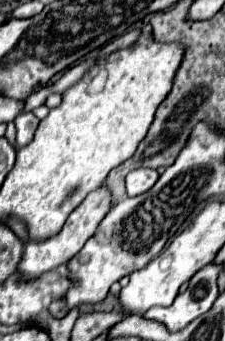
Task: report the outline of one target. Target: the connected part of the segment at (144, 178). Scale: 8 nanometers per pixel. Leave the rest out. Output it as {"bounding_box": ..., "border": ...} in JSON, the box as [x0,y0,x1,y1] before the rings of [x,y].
{"bounding_box":[125,167,159,197],"border":[[[139,167],[135,171],[131,171],[125,179],[127,183],[127,195],[129,197],[135,197],[135,195],[141,195],[145,191],[149,191],[155,181],[159,179],[159,173],[155,169],[145,169],[145,167]]]}

